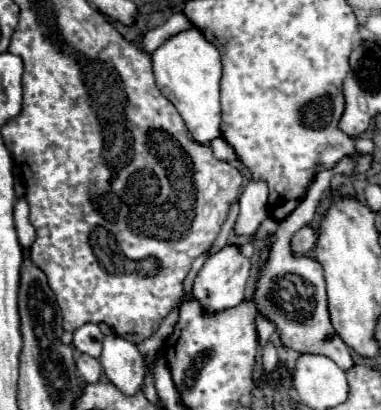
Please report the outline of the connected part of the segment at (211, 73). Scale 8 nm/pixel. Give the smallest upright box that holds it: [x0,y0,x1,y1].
[152,27,222,145]

